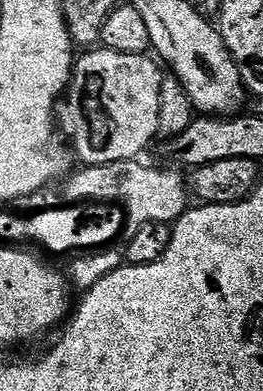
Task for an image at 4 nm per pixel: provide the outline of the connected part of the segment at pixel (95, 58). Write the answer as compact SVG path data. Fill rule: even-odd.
M91 48L80 53L75 59L65 97L57 110L58 129L69 143L74 157L78 161L80 158L83 166L104 166L138 159L139 153L151 141L156 141L159 133L157 112L161 109L161 84L164 77L160 63L147 54L113 52L106 48Z

